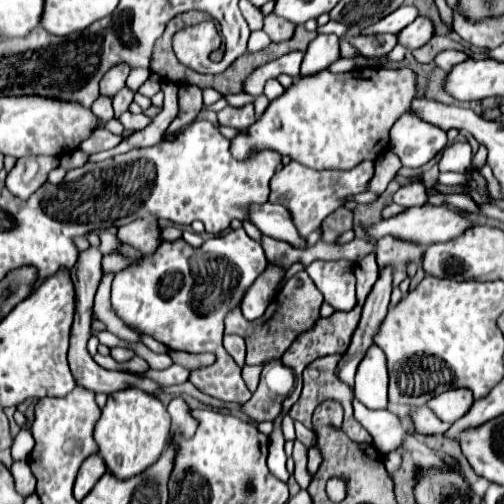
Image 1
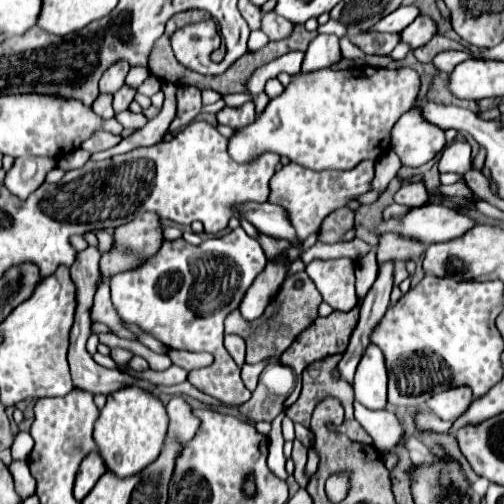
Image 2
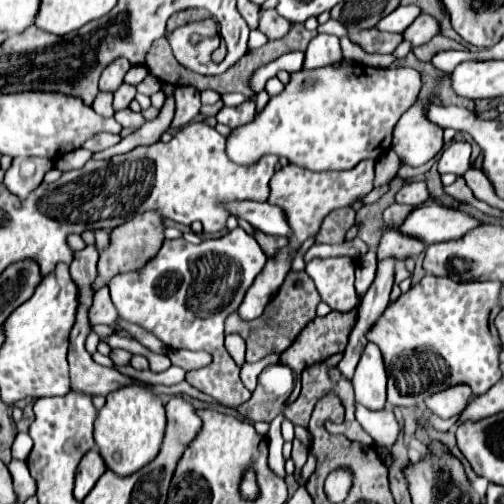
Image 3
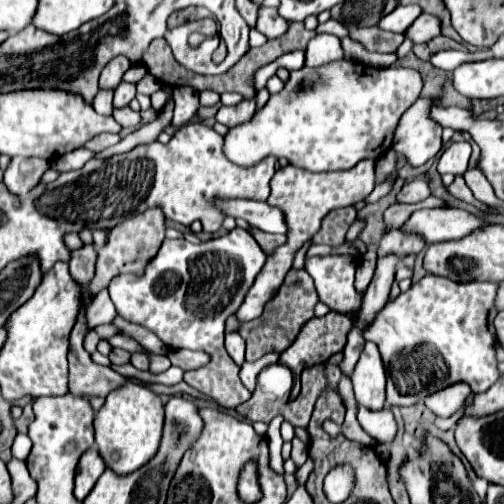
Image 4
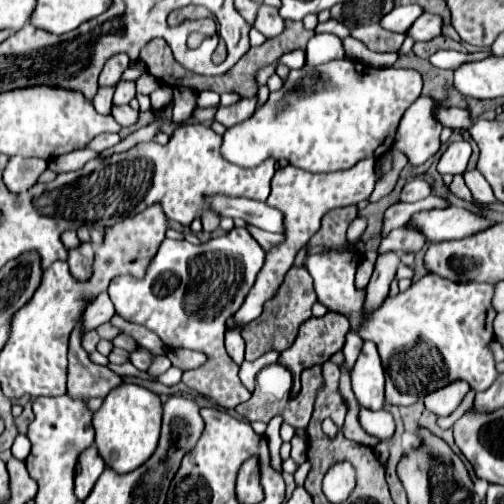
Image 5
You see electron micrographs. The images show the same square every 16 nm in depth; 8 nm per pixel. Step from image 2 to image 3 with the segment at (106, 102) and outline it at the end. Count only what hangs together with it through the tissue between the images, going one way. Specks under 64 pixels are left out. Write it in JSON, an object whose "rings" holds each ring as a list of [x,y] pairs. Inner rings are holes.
{"rings":[[[100,92],[92,104],[92,110],[104,118],[112,118],[114,116],[114,108],[112,108],[112,94]]]}

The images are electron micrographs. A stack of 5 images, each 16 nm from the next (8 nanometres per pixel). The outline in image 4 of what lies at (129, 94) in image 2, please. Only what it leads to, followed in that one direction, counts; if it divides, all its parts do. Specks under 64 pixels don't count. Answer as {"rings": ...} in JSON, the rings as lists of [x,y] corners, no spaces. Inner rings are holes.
{"rings":[[[122,82],[120,88],[116,88],[116,92],[114,92],[114,106],[116,108],[128,106],[130,100],[134,98],[134,94],[136,94],[136,86],[128,84],[128,82]]]}

